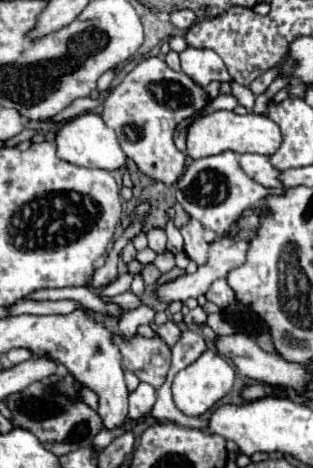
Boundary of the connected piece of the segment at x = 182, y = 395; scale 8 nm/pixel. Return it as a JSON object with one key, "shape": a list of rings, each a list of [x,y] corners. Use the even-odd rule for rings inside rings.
{"shape":[[[208,348],[208,350],[204,350],[204,354],[200,354],[200,358],[196,362],[192,362],[190,366],[186,366],[184,370],[180,370],[176,374],[174,384],[172,384],[174,402],[184,414],[200,416],[208,408],[212,408],[224,394],[228,394],[232,390],[234,378],[236,378],[234,366],[224,356],[220,356],[218,352]]]}

